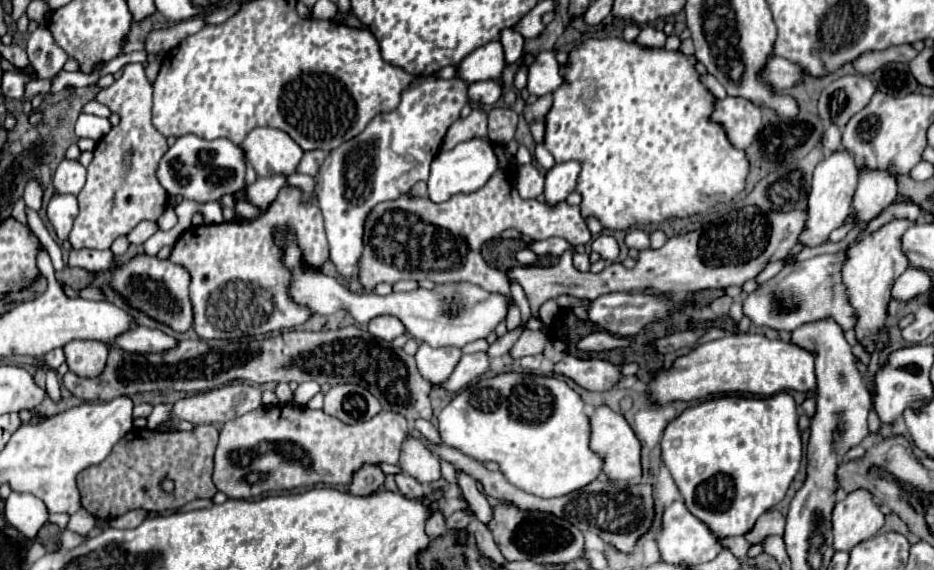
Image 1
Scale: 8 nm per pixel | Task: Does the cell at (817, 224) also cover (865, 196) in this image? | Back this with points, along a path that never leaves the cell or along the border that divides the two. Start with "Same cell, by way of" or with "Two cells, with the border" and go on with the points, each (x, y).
Two cells, with the border (844, 225), (844, 222), (846, 221), (846, 218), (848, 218), (848, 216), (850, 215), (852, 209), (852, 202), (857, 188), (859, 172)

